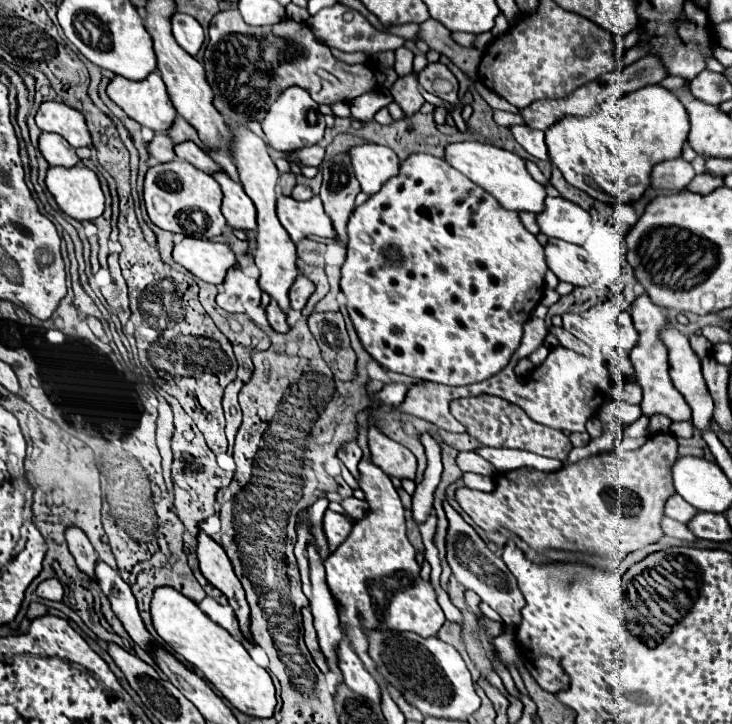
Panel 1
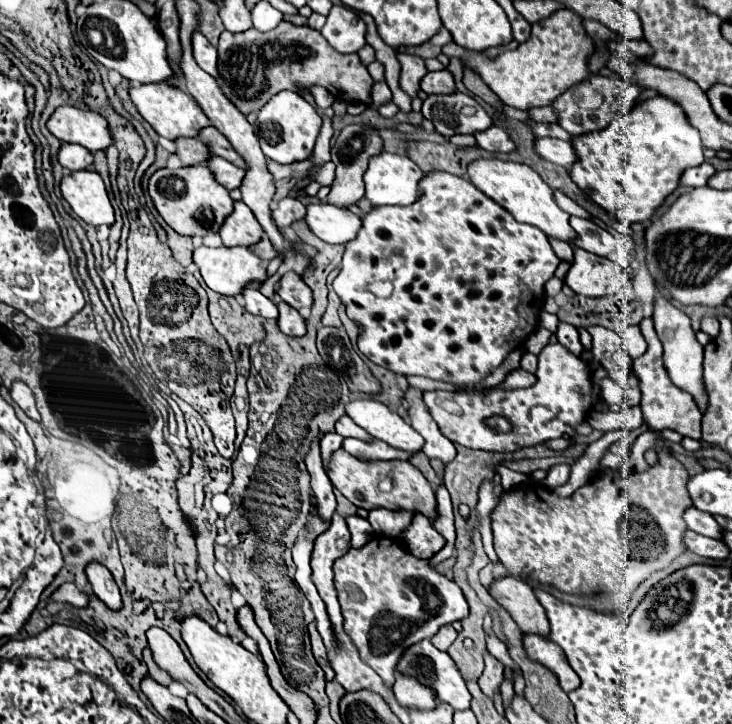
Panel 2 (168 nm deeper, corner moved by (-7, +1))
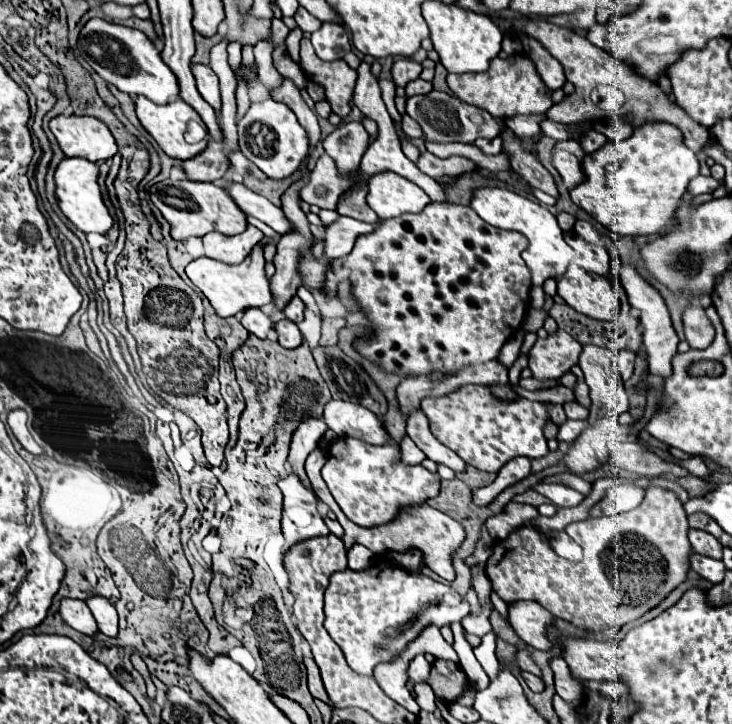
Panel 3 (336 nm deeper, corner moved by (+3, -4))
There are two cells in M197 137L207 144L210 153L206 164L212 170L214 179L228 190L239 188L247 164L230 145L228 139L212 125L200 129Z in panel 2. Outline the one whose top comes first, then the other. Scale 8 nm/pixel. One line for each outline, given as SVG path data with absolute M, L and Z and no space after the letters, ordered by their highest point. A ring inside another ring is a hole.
M212 125L203 127L203 129L200 129L198 132L197 137L203 140L203 143L207 144L208 151L211 154L218 155L241 169L247 168L244 159L238 155L238 152L230 145L228 139L226 139L216 127Z
M209 153L206 164L212 170L214 179L228 190L239 188L241 182L243 182L245 169L236 167L236 165L218 155Z

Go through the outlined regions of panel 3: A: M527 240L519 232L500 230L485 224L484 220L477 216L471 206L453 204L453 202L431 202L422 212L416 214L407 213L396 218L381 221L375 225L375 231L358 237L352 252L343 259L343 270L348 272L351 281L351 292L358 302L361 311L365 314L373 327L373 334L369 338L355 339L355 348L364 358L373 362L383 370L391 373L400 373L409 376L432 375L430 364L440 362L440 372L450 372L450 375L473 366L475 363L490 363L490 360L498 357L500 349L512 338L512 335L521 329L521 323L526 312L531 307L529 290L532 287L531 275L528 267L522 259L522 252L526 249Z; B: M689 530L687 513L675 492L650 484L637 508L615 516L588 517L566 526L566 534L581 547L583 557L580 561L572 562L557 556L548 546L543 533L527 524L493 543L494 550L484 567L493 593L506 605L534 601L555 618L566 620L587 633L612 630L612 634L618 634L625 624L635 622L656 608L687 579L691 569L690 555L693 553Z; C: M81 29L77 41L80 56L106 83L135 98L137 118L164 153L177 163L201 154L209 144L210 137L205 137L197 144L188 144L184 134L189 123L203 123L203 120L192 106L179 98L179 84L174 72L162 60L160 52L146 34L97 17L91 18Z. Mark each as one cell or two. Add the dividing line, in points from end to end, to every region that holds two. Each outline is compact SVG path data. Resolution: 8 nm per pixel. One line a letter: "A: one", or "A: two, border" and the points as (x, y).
A: one
B: one
C: two, border (135, 98), (138, 95), (143, 95), (159, 104), (178, 99)

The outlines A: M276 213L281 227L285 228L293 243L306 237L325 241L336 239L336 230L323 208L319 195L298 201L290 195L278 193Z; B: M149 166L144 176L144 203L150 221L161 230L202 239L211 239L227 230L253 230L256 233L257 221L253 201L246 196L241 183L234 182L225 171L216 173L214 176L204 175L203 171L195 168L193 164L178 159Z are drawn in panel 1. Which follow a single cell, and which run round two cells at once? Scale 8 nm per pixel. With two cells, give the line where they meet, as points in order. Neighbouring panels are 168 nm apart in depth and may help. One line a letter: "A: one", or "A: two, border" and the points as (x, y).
A: one
B: two, border (214, 176), (222, 193), (220, 209), (227, 229)

